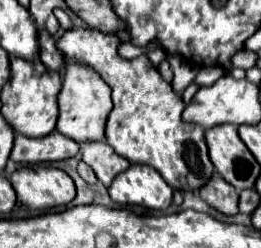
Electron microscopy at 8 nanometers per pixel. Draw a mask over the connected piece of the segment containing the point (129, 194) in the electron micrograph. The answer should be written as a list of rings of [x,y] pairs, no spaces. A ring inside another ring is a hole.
[[[131,165],[113,179],[109,197],[119,205],[141,205],[163,211],[171,205],[173,189],[151,165]]]

